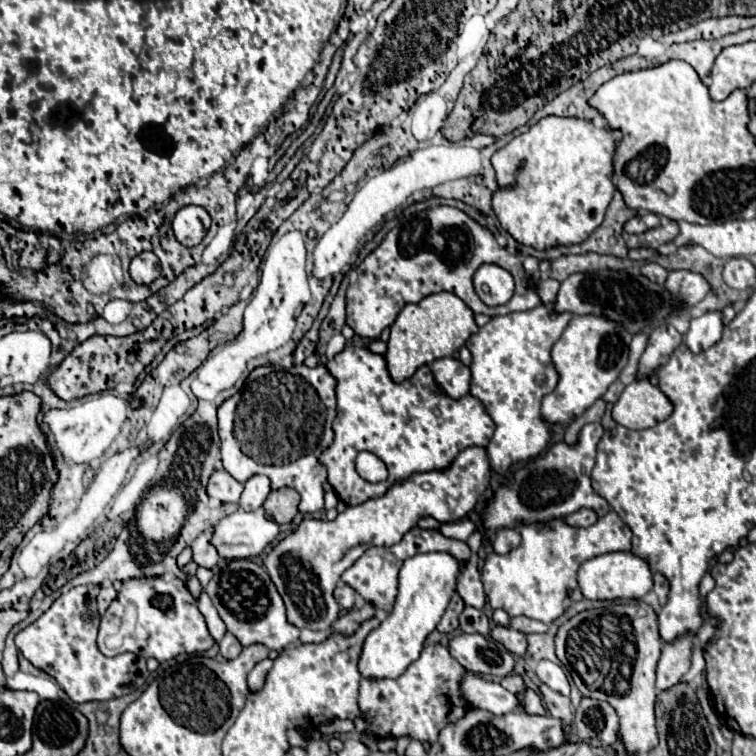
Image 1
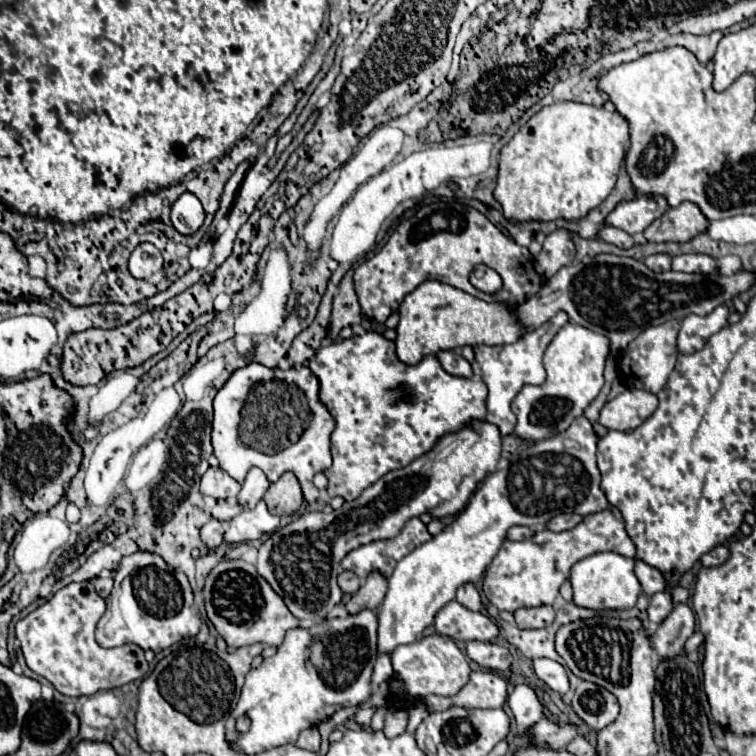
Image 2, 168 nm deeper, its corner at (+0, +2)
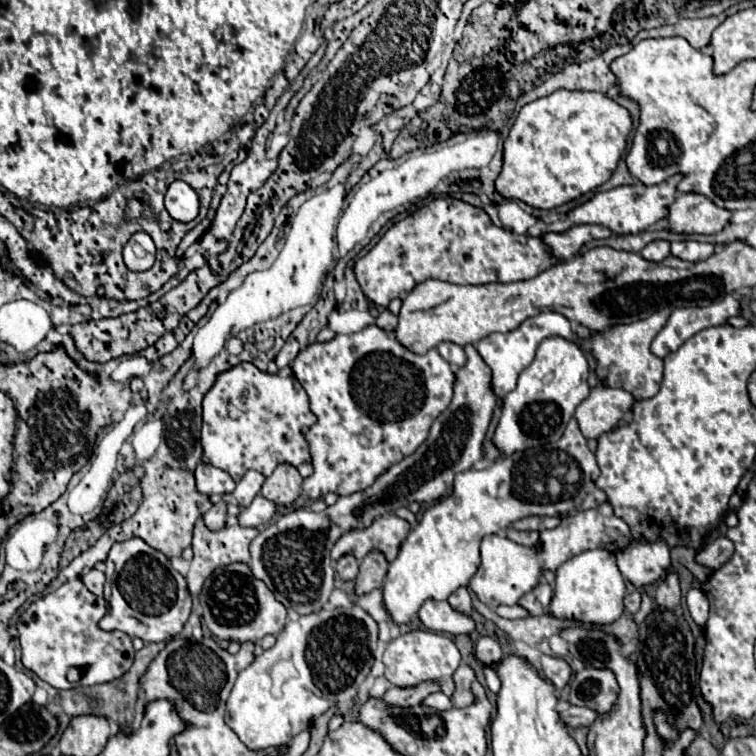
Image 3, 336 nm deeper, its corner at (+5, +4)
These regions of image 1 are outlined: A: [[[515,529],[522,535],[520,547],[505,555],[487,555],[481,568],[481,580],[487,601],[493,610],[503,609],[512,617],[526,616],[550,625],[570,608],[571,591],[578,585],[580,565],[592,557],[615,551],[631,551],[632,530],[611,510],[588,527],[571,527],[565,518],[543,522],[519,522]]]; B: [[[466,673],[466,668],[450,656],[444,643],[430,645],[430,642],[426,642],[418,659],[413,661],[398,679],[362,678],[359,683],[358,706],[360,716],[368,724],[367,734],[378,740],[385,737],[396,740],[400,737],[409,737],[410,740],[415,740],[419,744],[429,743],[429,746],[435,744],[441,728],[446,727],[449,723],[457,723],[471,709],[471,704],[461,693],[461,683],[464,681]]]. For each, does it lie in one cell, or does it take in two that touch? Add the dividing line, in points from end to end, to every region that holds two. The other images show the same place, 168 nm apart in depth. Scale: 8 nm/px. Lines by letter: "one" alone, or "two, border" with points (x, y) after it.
A: one
B: one

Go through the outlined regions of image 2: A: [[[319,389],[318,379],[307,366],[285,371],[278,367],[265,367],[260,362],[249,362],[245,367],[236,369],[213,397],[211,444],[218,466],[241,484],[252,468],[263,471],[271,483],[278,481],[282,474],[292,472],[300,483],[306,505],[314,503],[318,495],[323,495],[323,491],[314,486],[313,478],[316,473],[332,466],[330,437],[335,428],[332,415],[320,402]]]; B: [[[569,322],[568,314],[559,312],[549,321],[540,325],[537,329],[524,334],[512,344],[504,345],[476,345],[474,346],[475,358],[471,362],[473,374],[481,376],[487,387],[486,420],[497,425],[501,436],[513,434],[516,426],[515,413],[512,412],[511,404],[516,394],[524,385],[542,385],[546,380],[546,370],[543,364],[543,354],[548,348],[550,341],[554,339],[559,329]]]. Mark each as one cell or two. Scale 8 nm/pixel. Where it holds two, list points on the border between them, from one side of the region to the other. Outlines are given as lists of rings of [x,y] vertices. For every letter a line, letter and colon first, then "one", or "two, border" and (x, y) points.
A: one
B: one

